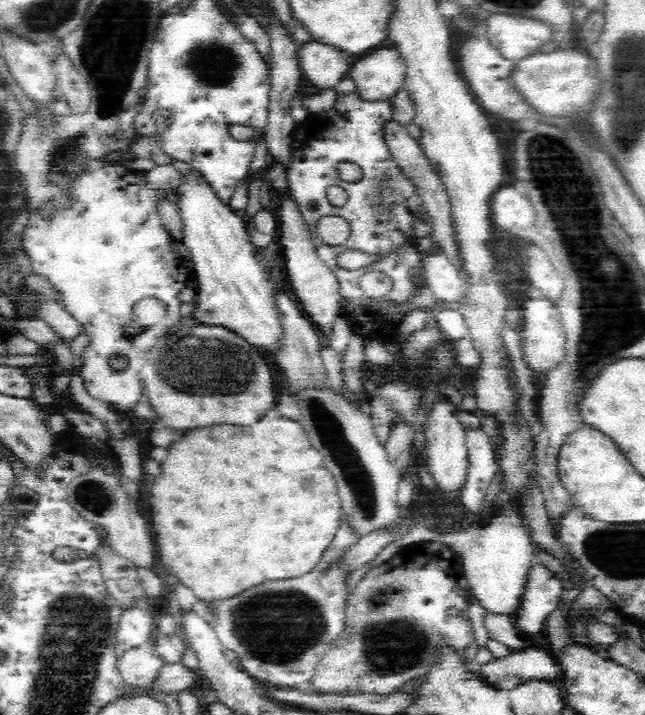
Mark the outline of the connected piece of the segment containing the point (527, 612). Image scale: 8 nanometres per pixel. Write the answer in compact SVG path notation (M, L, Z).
M532 564L532 572L528 574L528 584L524 588L524 598L520 602L518 616L514 618L516 628L520 628L530 638L540 634L548 616L562 606L562 592L564 584L558 574L550 572L542 564Z

